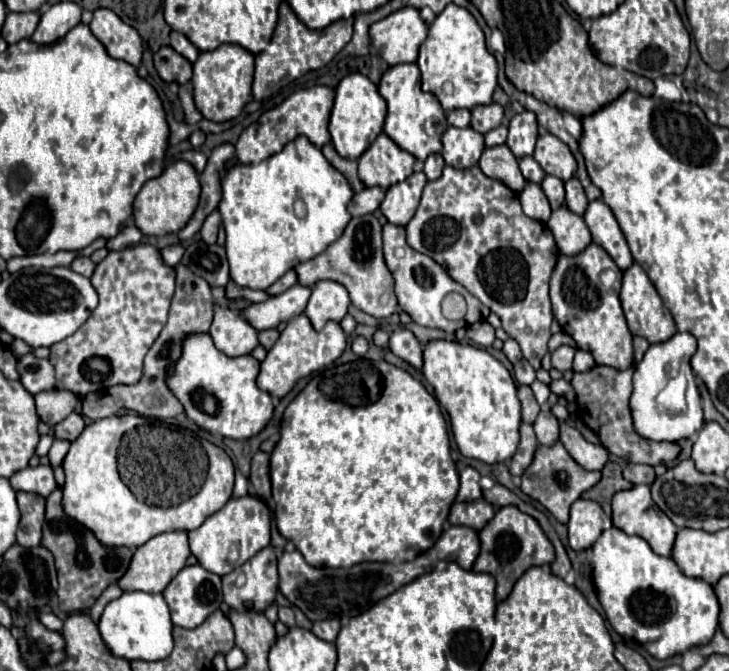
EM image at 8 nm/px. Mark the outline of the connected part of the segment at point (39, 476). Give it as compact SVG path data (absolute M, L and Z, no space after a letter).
M26 466L24 470L18 470L12 474L10 484L14 490L24 490L24 492L34 492L40 496L48 496L56 488L54 472L52 466Z

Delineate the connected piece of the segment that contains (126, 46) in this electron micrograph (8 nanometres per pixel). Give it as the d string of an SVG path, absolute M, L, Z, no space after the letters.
M98 8L90 22L90 30L104 44L106 52L112 58L126 60L132 66L138 66L142 60L142 38L140 34L124 24L112 10Z

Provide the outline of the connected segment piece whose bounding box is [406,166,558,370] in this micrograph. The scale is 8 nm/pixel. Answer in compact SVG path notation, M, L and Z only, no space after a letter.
M446 166L438 180L426 184L420 206L406 224L406 240L436 262L444 260L448 274L500 316L502 328L520 344L524 358L534 370L540 368L552 336L548 280L558 248L548 226L528 218L510 188L484 176L478 166L466 170Z

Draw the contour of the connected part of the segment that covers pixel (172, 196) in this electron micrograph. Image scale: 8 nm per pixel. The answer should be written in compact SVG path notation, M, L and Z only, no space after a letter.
M178 160L168 164L164 172L148 180L134 200L134 224L148 236L164 236L178 232L192 216L200 198L200 182L192 164Z

